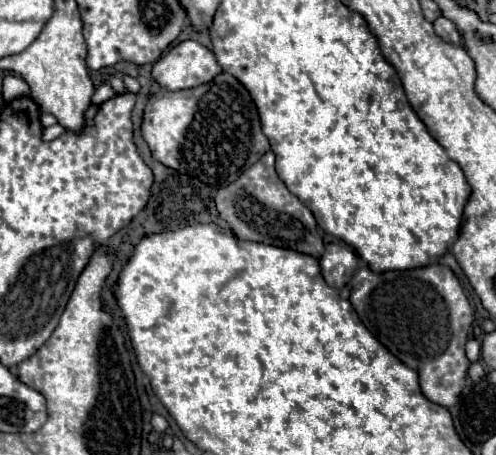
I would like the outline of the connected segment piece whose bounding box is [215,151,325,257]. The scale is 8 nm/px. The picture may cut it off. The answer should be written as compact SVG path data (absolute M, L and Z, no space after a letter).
M271 151L265 153L245 173L241 173L235 183L229 183L227 187L219 189L215 203L221 219L229 223L229 227L239 239L277 245L313 257L321 257L325 251L311 211L293 193L289 193L285 183L277 177L275 155Z

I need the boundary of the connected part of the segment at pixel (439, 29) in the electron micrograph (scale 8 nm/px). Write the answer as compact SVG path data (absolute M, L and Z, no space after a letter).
M439 17L435 23L433 23L433 27L435 27L435 33L443 39L443 41L447 41L447 43L453 43L453 45L459 45L459 41L461 41L461 35L459 35L459 31L457 31L457 27L449 21L449 19L445 19L445 17Z

